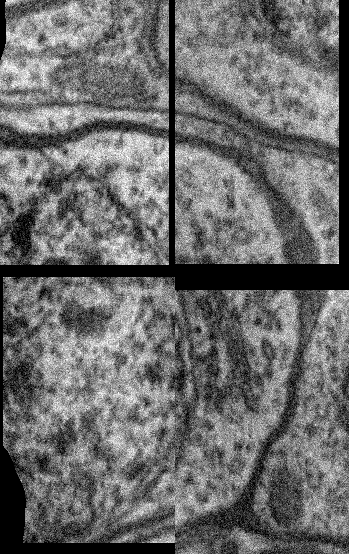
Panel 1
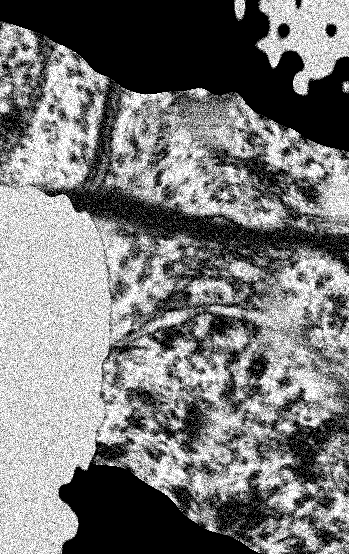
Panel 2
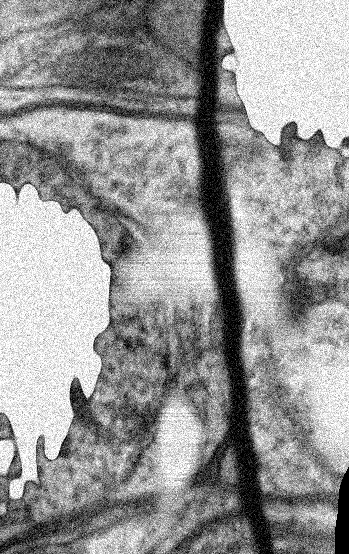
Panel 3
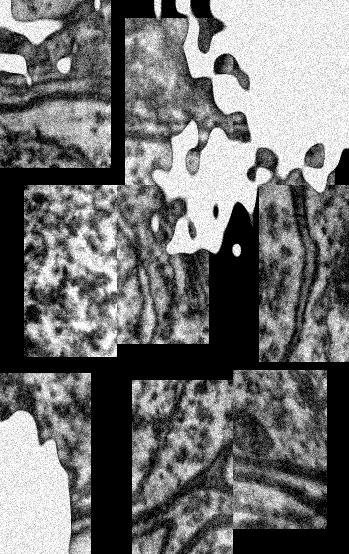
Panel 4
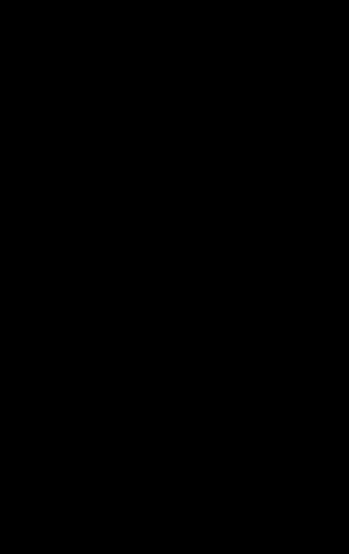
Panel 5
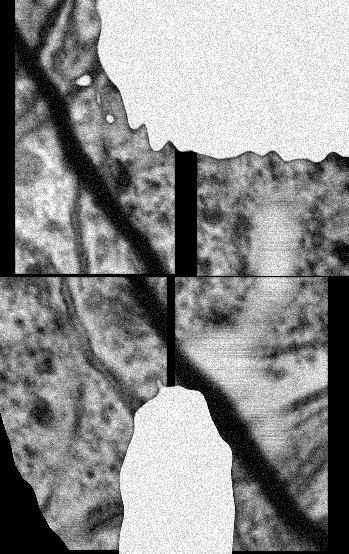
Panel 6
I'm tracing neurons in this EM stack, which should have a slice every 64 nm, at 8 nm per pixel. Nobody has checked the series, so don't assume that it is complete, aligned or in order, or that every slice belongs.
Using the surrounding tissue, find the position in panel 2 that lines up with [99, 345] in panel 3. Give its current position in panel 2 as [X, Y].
[251, 406]

